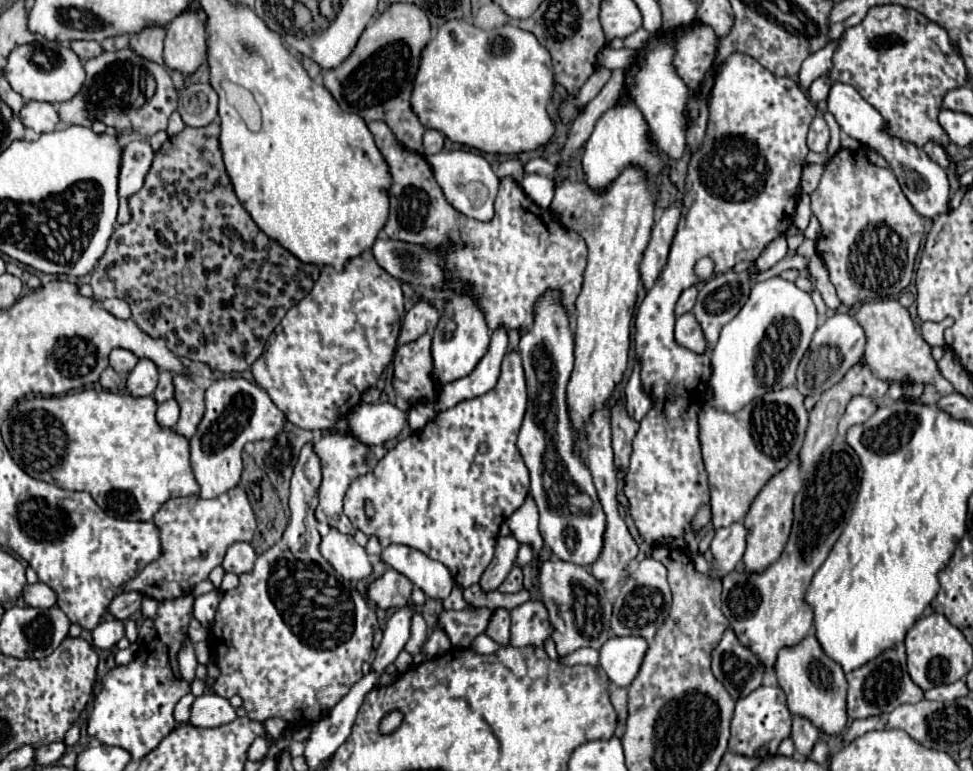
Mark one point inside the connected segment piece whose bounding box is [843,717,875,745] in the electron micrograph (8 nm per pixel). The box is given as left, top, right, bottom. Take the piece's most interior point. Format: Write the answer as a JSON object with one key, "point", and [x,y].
{"point":[857,728]}

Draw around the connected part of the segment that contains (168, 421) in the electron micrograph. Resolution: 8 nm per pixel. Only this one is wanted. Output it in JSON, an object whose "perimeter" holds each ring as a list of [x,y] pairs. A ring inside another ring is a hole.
{"perimeter":[[[169,399],[169,401],[159,405],[159,409],[157,409],[157,423],[161,427],[175,427],[177,419],[179,419],[179,405],[177,405],[175,399]]]}

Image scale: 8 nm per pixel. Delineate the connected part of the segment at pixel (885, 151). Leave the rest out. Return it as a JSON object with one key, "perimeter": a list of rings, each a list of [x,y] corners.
{"perimeter":[[[835,81],[829,89],[827,109],[833,113],[835,121],[849,137],[871,147],[873,151],[877,151],[879,155],[883,155],[889,161],[889,165],[895,171],[895,177],[899,179],[899,185],[901,185],[905,197],[909,199],[909,203],[921,217],[935,219],[937,215],[949,211],[949,181],[947,181],[945,169],[939,167],[935,161],[931,161],[921,147],[917,147],[913,143],[905,143],[901,139],[893,137],[891,133],[887,133],[885,121],[881,119],[879,111],[875,107],[871,107],[869,103],[865,103],[865,99],[861,99],[861,95],[857,95],[857,91],[853,91],[853,87]]]}

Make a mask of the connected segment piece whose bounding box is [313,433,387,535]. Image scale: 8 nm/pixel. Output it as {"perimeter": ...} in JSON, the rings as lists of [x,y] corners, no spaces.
{"perimeter":[[[329,433],[323,435],[321,439],[314,443],[314,451],[321,457],[321,467],[323,467],[323,479],[319,485],[319,507],[315,509],[317,519],[325,519],[329,527],[339,529],[341,533],[355,535],[355,527],[343,513],[343,497],[347,487],[353,483],[353,479],[369,473],[375,469],[375,465],[385,457],[387,449],[383,445],[363,445],[357,437],[353,435],[341,435],[341,433]]]}

